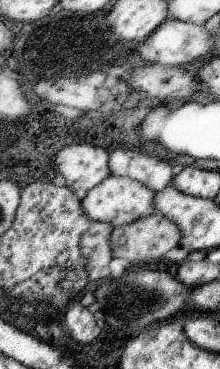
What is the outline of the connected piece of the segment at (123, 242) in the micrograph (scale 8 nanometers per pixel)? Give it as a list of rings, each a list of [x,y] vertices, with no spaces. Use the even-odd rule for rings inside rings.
[[[149,215],[111,231],[111,255],[129,259],[131,263],[149,263],[161,259],[169,249],[177,247],[181,231],[163,215]]]

